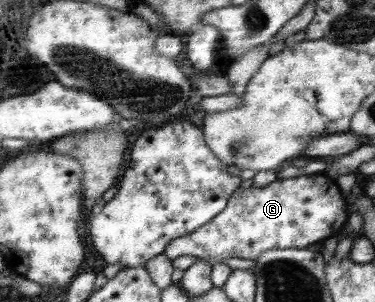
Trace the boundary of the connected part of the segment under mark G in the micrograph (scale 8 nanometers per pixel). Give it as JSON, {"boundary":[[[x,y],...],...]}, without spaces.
{"boundary":[[[305,174],[304,177],[276,178],[264,187],[242,189],[238,187],[230,194],[228,205],[212,221],[205,223],[192,233],[173,239],[165,246],[163,254],[173,260],[182,255],[191,255],[198,260],[209,259],[219,261],[229,257],[238,257],[255,261],[263,251],[270,249],[304,249],[311,243],[321,242],[339,233],[348,220],[349,213],[345,211],[346,199],[339,187],[329,176],[320,174]]]}

